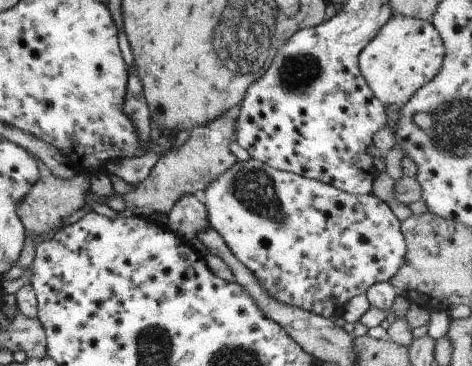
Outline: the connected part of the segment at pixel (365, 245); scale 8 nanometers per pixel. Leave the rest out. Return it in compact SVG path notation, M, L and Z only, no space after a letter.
M249 158L244 162L238 160L234 162L228 170L224 170L220 176L216 176L216 180L212 180L208 184L208 188L204 188L204 192L201 192L198 197L203 202L204 208L206 208L210 229L214 229L220 235L228 250L258 280L258 286L262 286L268 292L268 296L272 296L272 300L278 300L280 304L286 304L286 306L301 308L325 319L340 315L344 303L347 303L353 296L364 295L372 284L387 281L396 274L396 270L403 263L405 240L403 239L398 219L392 214L392 210L388 208L385 202L382 202L371 193L360 196L348 194L338 190L338 188L334 188L331 184L298 176L290 171L276 170L267 164L262 164L260 161Z

